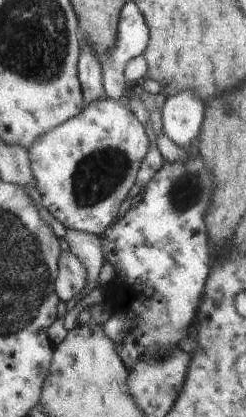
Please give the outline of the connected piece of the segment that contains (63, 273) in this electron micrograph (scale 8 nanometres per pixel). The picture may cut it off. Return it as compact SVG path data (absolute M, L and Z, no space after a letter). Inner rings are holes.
M61 250L58 265L58 275L54 287L58 299L68 303L68 301L79 296L83 290L83 285L87 283L87 269L85 269L85 265L72 254L71 250Z

